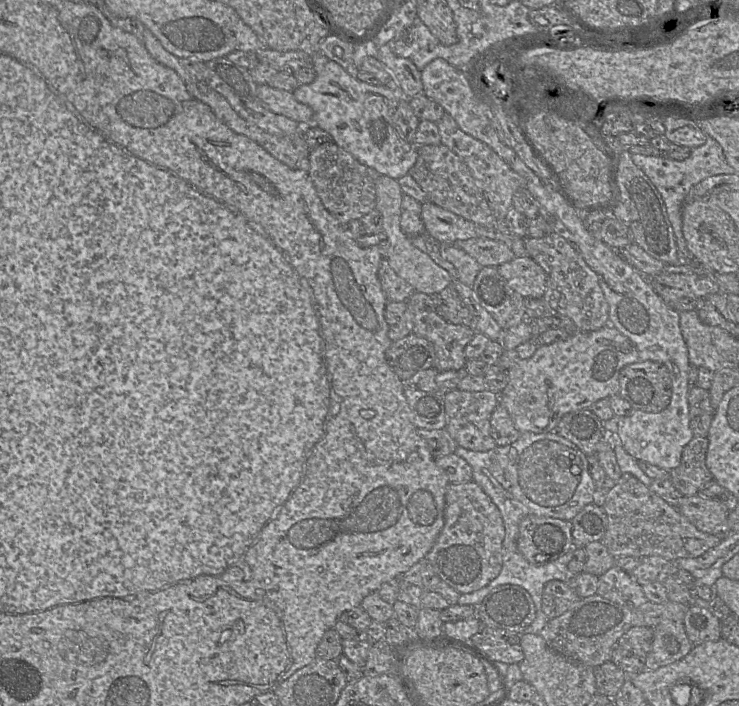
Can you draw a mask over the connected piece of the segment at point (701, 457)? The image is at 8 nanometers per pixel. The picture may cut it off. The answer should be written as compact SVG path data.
M693 437L684 447L680 464L670 470L670 480L683 496L696 495L713 475L706 466L707 437Z

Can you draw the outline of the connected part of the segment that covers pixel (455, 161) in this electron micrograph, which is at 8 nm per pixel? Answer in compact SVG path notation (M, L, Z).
M445 145L419 146L418 158L408 174L415 179L427 194L430 202L474 224L495 229L502 233L509 233L507 232L505 219L499 220L495 217L485 193L476 185L467 165Z

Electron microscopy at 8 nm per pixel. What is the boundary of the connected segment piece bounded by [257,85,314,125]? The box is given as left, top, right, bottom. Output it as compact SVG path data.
M258 85L257 96L273 113L286 116L300 125L313 124L313 110L298 102L293 93L269 85Z

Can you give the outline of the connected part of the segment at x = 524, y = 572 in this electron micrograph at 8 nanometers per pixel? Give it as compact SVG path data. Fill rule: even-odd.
M553 431L523 432L515 442L506 446L496 446L486 452L458 446L454 454L470 464L473 481L498 507L505 526L502 546L503 563L499 575L481 589L461 594L458 604L478 606L493 588L504 584L514 584L529 592L536 612L542 611L544 586L551 580L568 581L570 577L568 563L573 553L571 550L558 559L541 566L532 565L517 547L519 523L525 516L531 514L571 521L584 506L598 500L598 491L590 475L585 453L574 443Z

